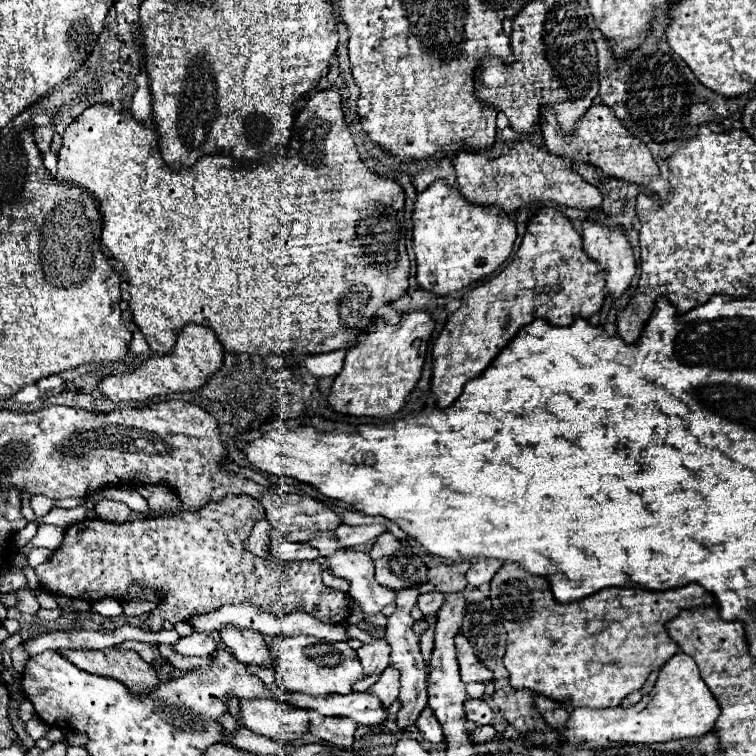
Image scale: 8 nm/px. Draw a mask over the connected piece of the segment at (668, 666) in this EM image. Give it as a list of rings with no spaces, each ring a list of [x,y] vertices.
[[[674,654],[660,670],[656,686],[648,696],[644,696],[636,706],[622,708],[594,709],[574,708],[560,740],[560,754],[578,750],[582,744],[588,748],[604,748],[606,740],[610,742],[630,742],[630,744],[654,744],[680,738],[698,738],[714,730],[714,724],[720,716],[720,706],[704,680],[700,678],[696,662],[684,654]]]

